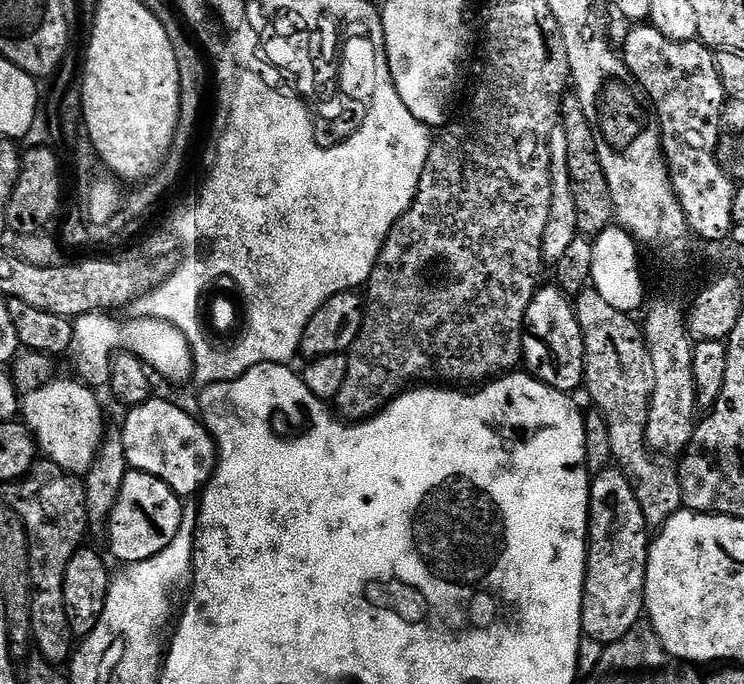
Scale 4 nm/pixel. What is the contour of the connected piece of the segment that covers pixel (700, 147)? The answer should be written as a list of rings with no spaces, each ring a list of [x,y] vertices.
[[[636,26],[624,40],[622,59],[628,67],[628,76],[642,89],[643,95],[656,106],[656,121],[661,133],[661,153],[671,163],[680,160],[680,168],[696,168],[696,156],[712,156],[716,139],[720,136],[720,116],[726,103],[725,90],[714,68],[713,49],[701,44],[699,39],[686,42],[667,40],[656,28]]]

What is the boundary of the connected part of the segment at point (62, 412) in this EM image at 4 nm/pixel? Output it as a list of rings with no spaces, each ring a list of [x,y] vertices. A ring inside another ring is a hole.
[[[56,378],[44,384],[39,391],[27,393],[22,400],[22,420],[26,427],[32,431],[37,449],[43,455],[45,452],[49,456],[47,459],[58,465],[63,472],[80,478],[91,470],[93,462],[96,461],[96,455],[105,443],[104,412],[100,409],[99,402],[96,401],[97,393],[87,384],[77,382],[75,379],[72,380]]]

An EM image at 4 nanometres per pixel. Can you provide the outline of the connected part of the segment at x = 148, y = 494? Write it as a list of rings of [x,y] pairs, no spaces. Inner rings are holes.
[[[130,470],[122,482],[122,490],[118,494],[118,502],[106,525],[108,544],[112,552],[127,566],[134,562],[142,562],[154,558],[170,542],[174,542],[174,534],[182,526],[182,500],[166,482],[154,478],[145,472]]]

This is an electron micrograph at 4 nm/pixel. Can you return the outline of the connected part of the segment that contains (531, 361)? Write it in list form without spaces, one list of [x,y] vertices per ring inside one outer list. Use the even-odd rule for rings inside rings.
[[[549,286],[535,293],[530,306],[524,312],[524,322],[520,334],[520,351],[522,364],[536,379],[541,380],[547,388],[570,394],[573,388],[580,388],[584,382],[584,339],[582,330],[576,321],[576,310],[571,299],[568,299],[555,286]]]

